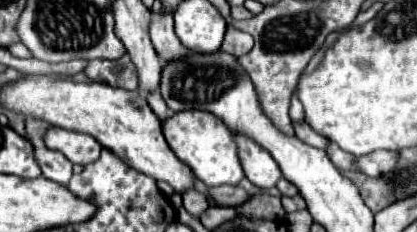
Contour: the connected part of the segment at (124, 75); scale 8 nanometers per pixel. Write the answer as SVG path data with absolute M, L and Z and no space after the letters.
M118 58L118 60L90 60L90 64L84 70L92 80L104 82L108 86L136 90L138 88L138 76L136 68L130 62L130 58Z

